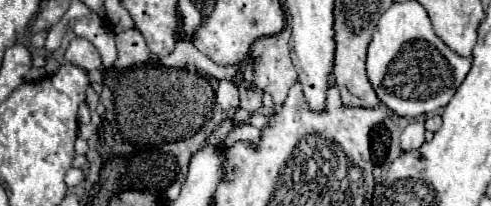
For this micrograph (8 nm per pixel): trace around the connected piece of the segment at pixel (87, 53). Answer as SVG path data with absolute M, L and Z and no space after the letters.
M72 41L66 49L66 59L84 69L100 69L100 55L90 41L82 41L82 47L78 41Z

